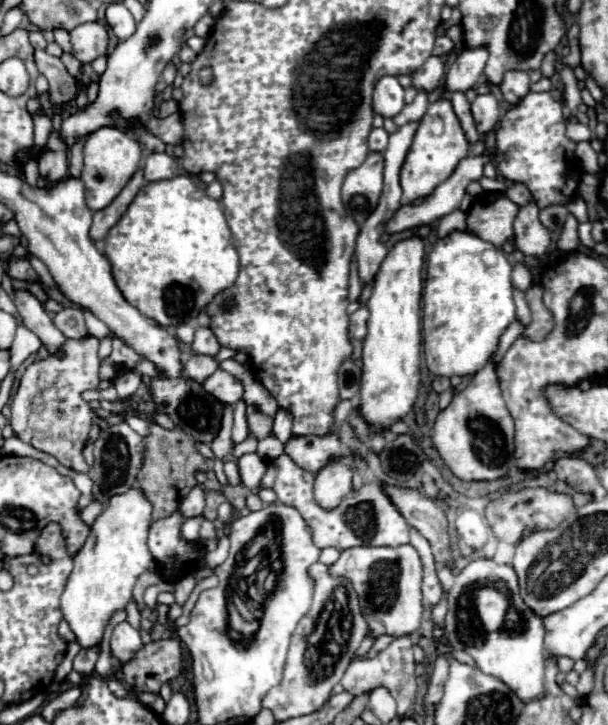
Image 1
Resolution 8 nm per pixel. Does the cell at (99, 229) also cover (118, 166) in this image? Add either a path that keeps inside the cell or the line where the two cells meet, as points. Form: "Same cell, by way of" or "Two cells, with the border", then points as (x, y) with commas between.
Two cells, with the border (93, 212), (110, 205), (122, 192), (126, 183), (134, 176), (134, 173), (142, 167)

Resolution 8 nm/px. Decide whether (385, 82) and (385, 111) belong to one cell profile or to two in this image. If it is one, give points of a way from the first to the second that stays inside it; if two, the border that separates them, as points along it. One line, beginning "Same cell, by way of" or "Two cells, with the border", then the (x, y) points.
Same cell, by way of (383, 96)

